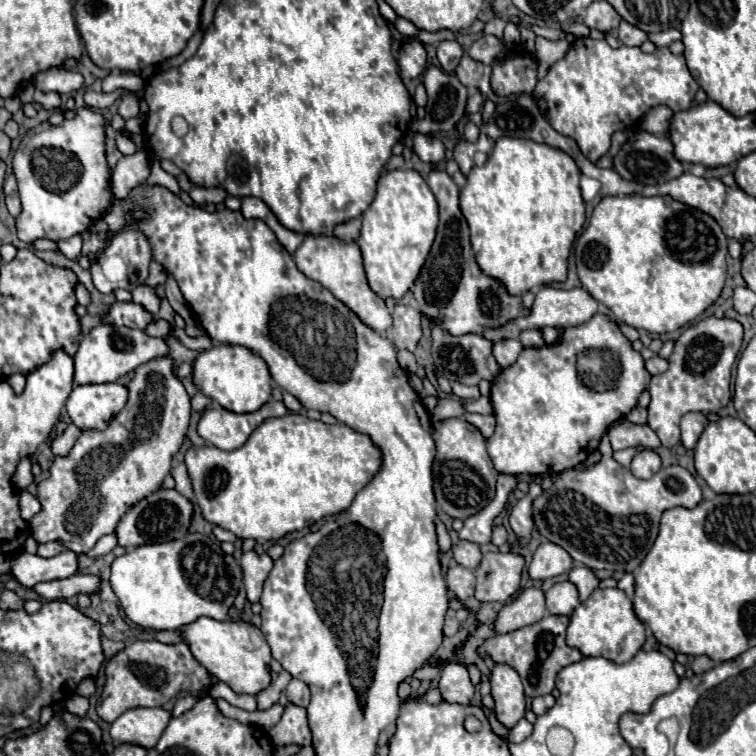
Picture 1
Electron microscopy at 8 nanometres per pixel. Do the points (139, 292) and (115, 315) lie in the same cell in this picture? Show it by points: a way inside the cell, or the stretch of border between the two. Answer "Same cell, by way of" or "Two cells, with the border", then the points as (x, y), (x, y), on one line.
Two cells, with the border (132, 301), (134, 304), (143, 306), (148, 312), (155, 315)

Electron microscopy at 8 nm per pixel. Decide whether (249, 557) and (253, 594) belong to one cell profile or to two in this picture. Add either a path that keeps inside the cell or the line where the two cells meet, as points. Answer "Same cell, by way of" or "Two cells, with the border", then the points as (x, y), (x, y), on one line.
Same cell, by way of (247, 576)

